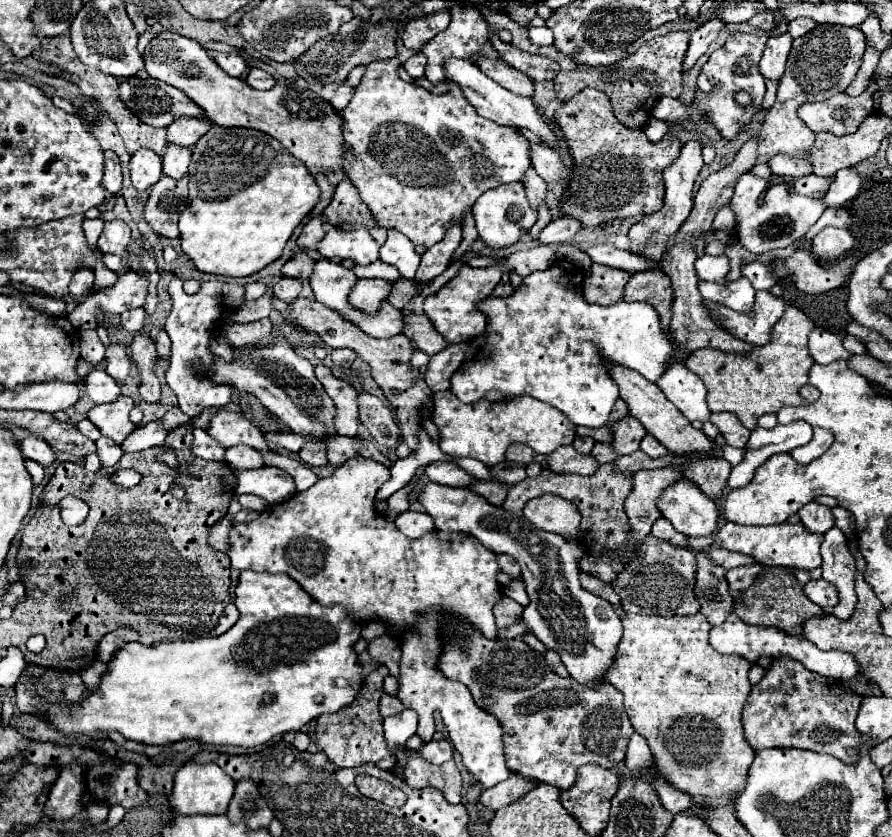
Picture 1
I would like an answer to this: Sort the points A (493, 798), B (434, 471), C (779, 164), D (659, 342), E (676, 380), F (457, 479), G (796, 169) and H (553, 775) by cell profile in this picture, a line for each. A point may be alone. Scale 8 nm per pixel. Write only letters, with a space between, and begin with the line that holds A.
A
B F
C G
D
E
H

